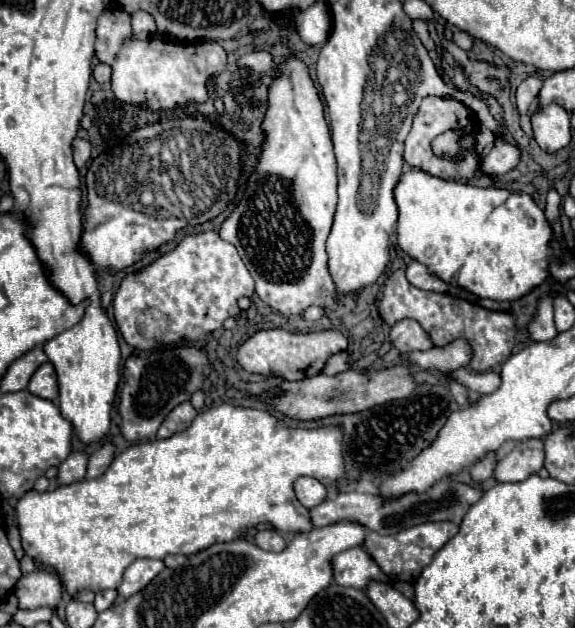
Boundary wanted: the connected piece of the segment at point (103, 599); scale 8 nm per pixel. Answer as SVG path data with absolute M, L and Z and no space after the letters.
M117 590L104 591L103 593L99 592L98 594L96 594L93 603L96 611L102 612L105 609L110 608L113 605L117 595Z

